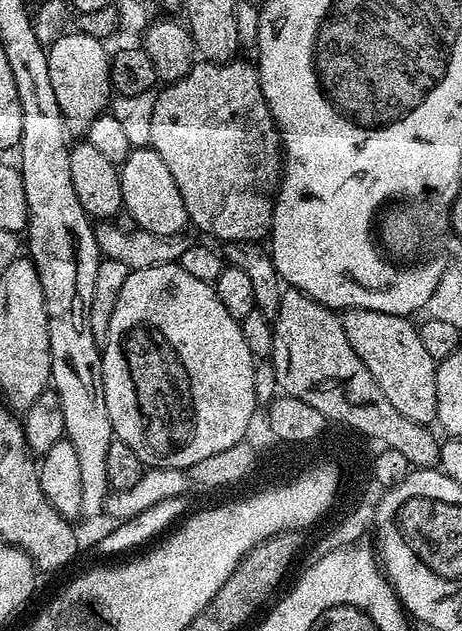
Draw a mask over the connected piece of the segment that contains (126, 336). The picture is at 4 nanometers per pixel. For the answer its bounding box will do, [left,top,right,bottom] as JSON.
[101,262,257,470]

